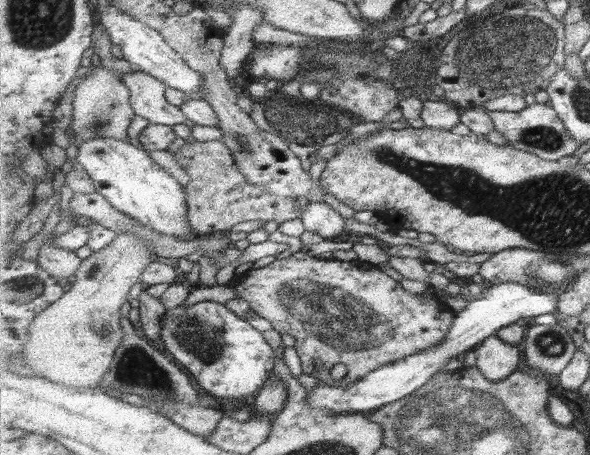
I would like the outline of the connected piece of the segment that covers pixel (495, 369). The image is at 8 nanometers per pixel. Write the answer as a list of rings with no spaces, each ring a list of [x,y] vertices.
[[[497,335],[475,347],[476,366],[490,381],[501,381],[523,367],[523,354],[516,345]]]

